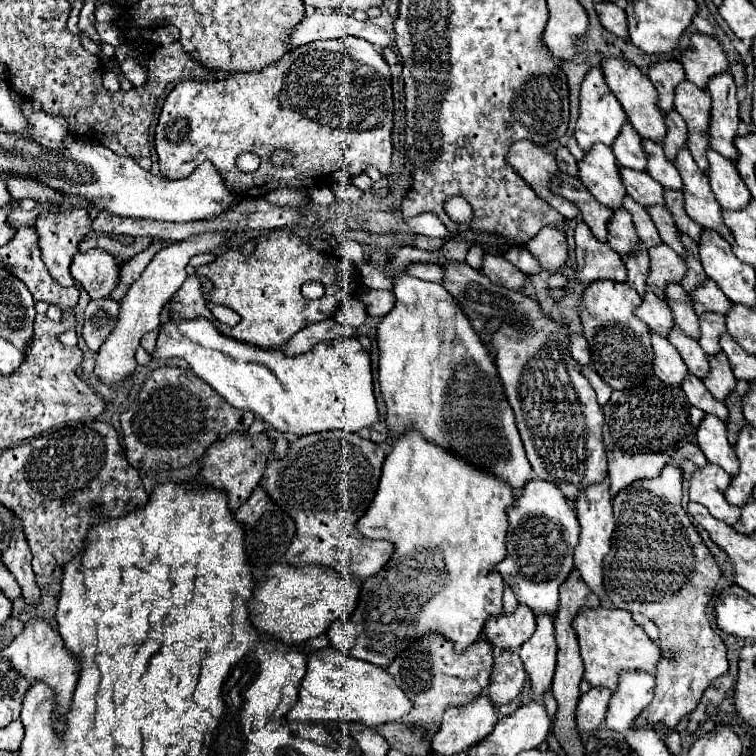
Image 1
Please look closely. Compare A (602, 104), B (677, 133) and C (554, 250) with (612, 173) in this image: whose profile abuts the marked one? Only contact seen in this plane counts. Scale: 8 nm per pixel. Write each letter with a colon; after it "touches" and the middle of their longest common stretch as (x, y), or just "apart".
A: touches (598, 142)
B: apart
C: apart

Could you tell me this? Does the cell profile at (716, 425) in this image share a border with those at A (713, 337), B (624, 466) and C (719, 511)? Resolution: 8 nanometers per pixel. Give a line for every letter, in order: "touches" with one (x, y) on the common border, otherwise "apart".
A: apart
B: touches (698, 426)
C: touches (721, 468)

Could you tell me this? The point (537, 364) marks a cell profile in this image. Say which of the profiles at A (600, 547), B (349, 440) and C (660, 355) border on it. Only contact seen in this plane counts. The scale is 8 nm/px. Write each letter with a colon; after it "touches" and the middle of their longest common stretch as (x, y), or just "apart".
A: touches (586, 489)
B: apart
C: apart

